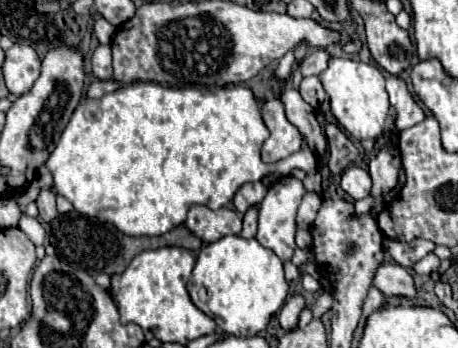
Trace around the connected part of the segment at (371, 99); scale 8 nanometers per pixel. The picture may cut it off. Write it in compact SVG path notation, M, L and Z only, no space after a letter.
M331 58L327 70L319 74L319 80L331 98L333 116L349 136L357 140L375 140L383 132L383 124L389 112L389 96L385 90L385 78L379 68L351 58Z

